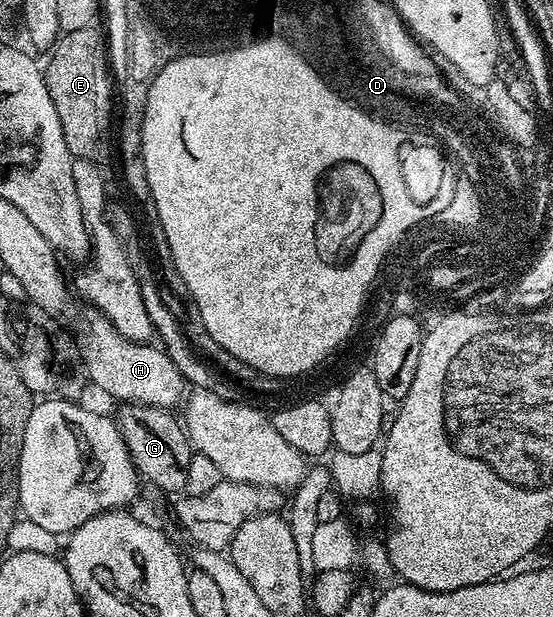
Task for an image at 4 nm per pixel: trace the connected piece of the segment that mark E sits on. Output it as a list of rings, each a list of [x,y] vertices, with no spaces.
[[[89,26],[76,32],[65,32],[59,37],[49,55],[50,63],[45,63],[44,73],[48,96],[56,104],[56,116],[60,116],[60,128],[64,128],[64,144],[68,144],[71,158],[97,159],[97,154],[106,146],[106,137],[111,137],[110,109],[116,106],[116,90],[112,85],[111,59],[108,57],[108,42],[103,31]]]

